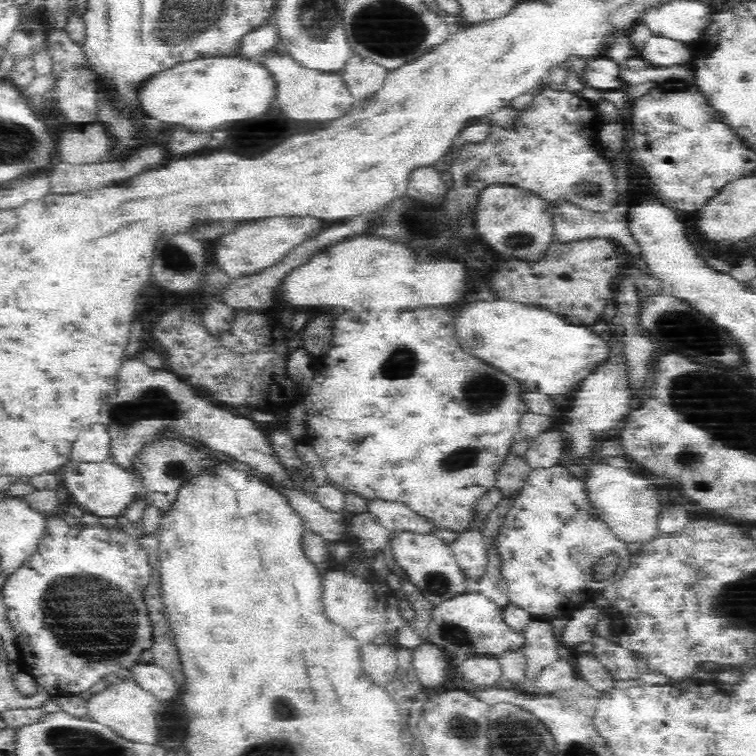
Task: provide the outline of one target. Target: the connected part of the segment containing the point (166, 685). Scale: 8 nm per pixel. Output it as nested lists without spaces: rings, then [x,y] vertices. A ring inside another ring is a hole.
[[[154,664],[134,666],[126,676],[131,676],[139,686],[150,692],[157,700],[172,700],[176,696],[174,680],[166,671]]]

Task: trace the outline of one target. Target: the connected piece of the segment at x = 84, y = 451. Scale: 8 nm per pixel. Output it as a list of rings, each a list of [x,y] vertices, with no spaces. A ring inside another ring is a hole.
[[[104,424],[90,426],[82,430],[78,440],[74,442],[72,460],[78,463],[110,461],[111,444],[111,436],[108,436],[108,428]]]

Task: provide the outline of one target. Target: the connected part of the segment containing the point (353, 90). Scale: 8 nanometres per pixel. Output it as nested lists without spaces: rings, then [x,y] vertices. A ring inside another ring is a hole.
[[[352,56],[339,79],[356,101],[370,98],[383,87],[387,70]]]

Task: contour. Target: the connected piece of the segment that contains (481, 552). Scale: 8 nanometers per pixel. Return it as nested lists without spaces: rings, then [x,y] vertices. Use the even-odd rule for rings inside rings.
[[[478,528],[461,531],[450,545],[450,550],[469,579],[476,580],[485,573],[488,564],[488,529]]]

